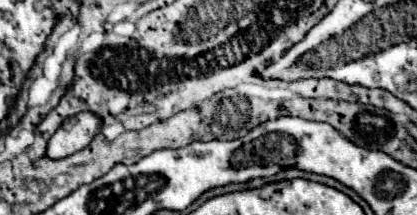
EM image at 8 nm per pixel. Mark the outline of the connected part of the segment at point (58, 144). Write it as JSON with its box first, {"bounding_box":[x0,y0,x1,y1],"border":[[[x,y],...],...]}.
{"bounding_box":[47,111,103,159],"border":[[[91,111],[69,117],[57,129],[57,133],[49,139],[47,157],[61,159],[61,157],[73,155],[75,151],[81,151],[95,139],[95,135],[101,131],[101,125],[103,125],[103,121]]]}

